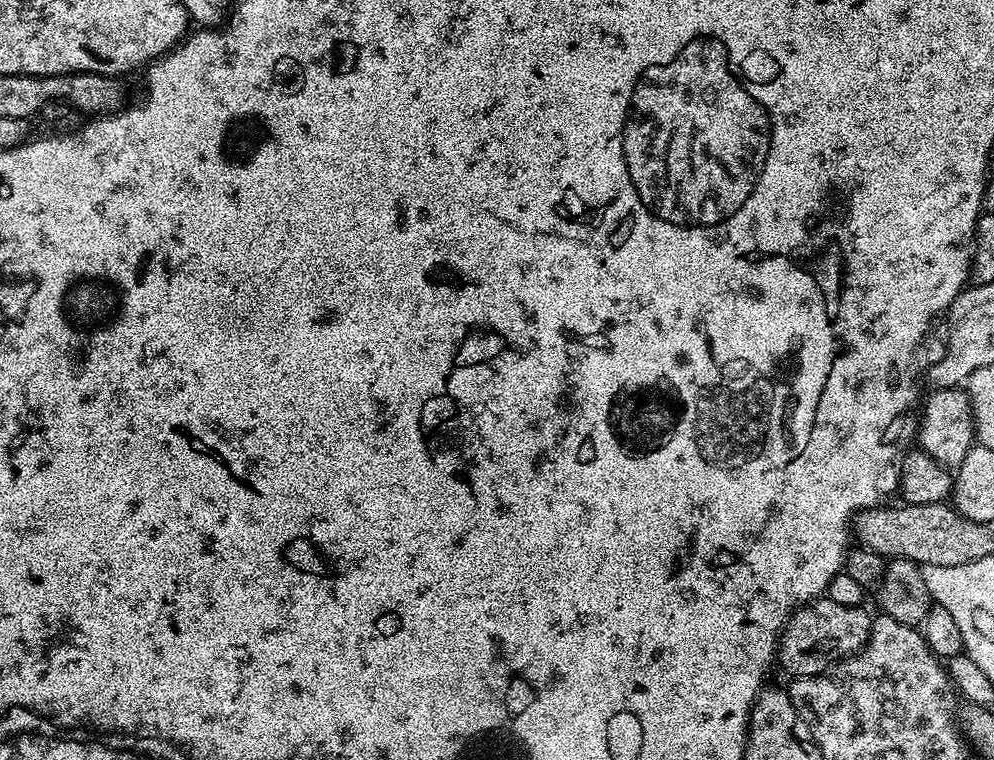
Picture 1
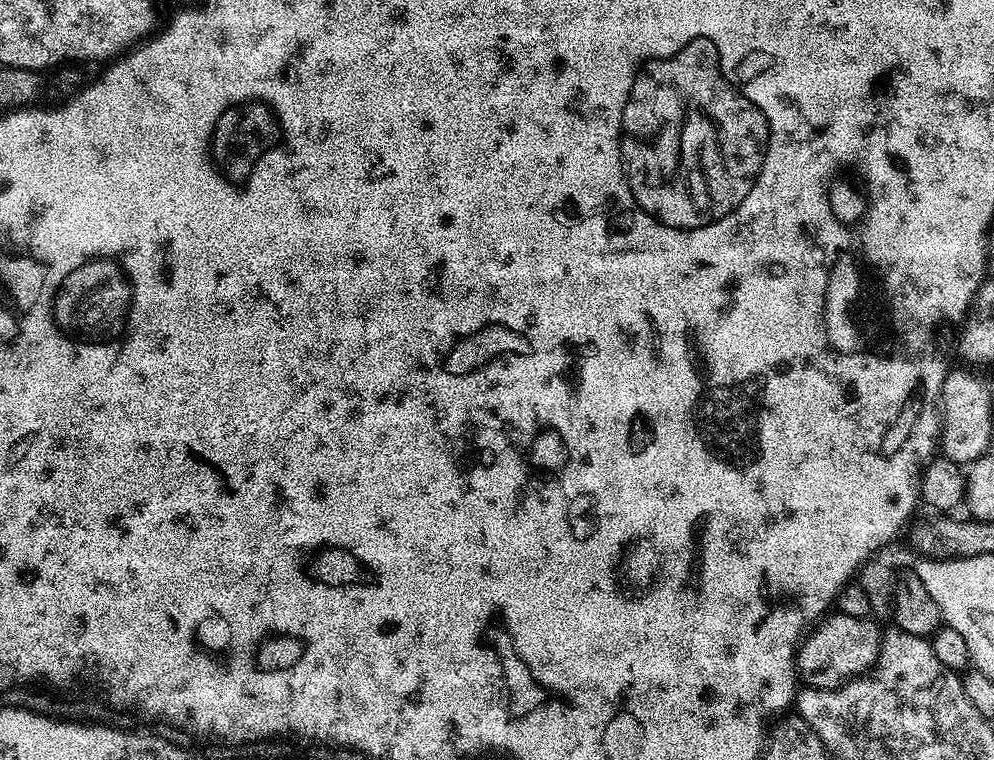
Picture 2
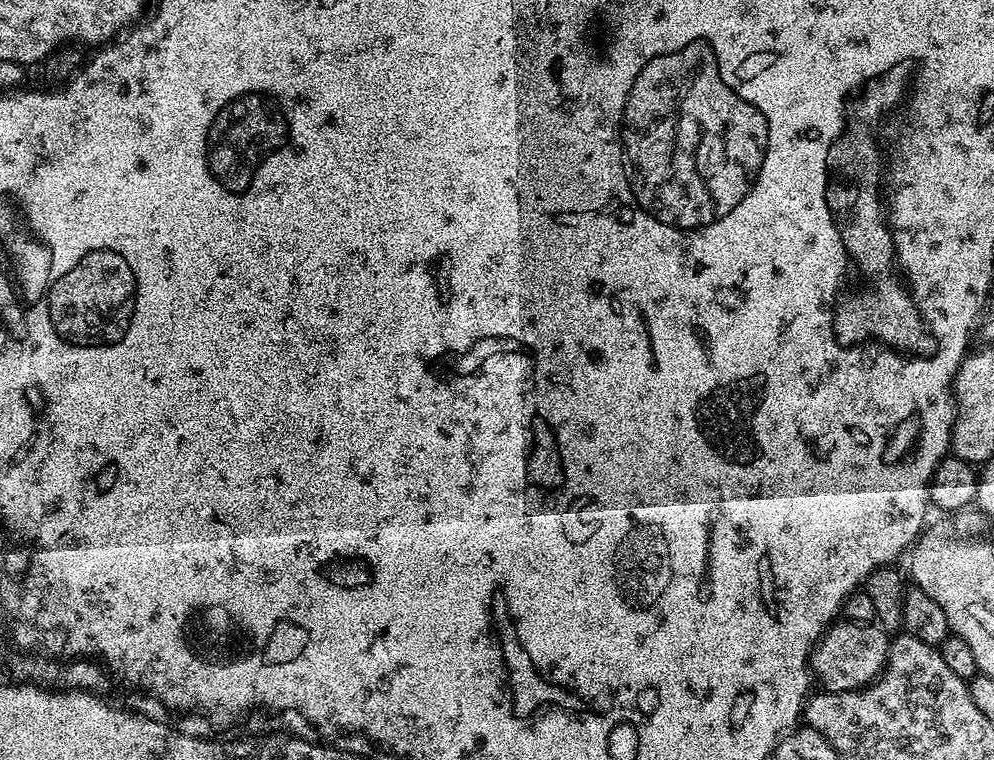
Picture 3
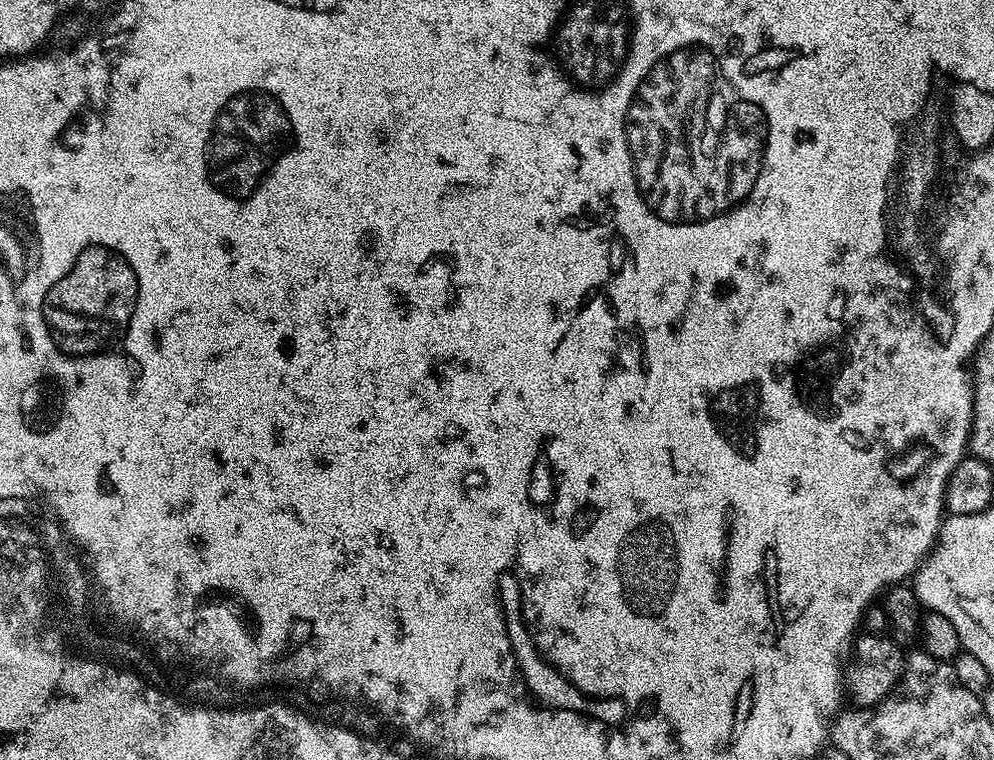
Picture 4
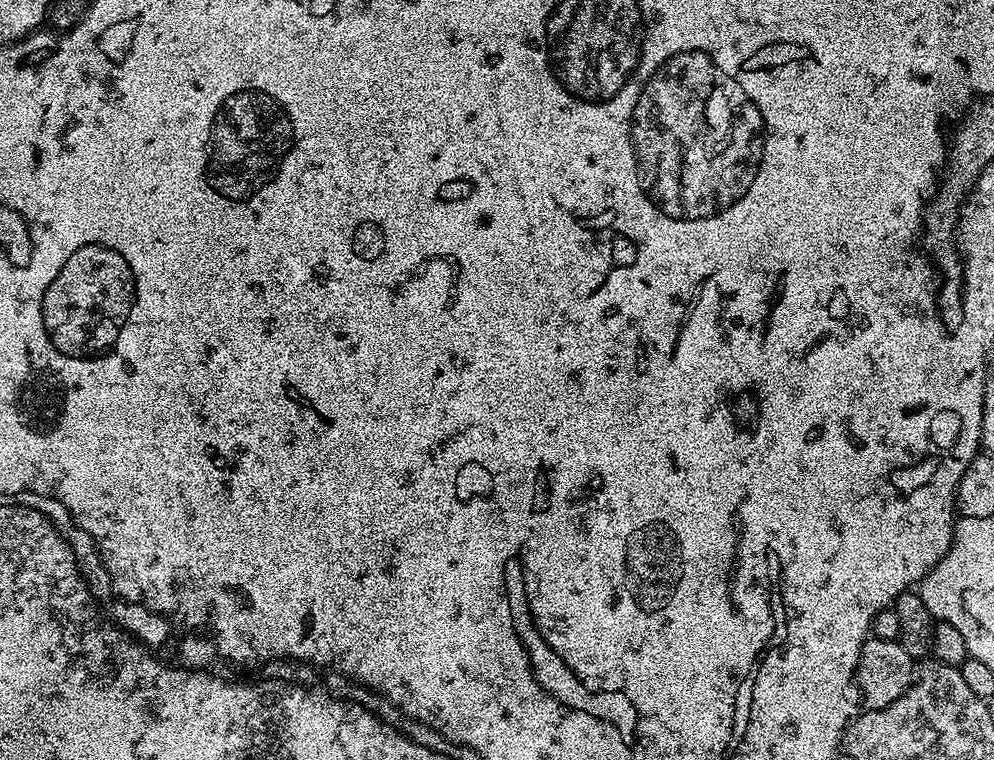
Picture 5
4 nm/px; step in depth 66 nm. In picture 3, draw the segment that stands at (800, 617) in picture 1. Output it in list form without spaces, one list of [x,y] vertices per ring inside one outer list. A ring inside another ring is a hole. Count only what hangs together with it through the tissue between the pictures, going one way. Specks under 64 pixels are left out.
[[[841,619],[829,627],[812,649],[810,671],[825,692],[856,692],[873,683],[888,665],[889,643],[889,633],[875,623]]]

